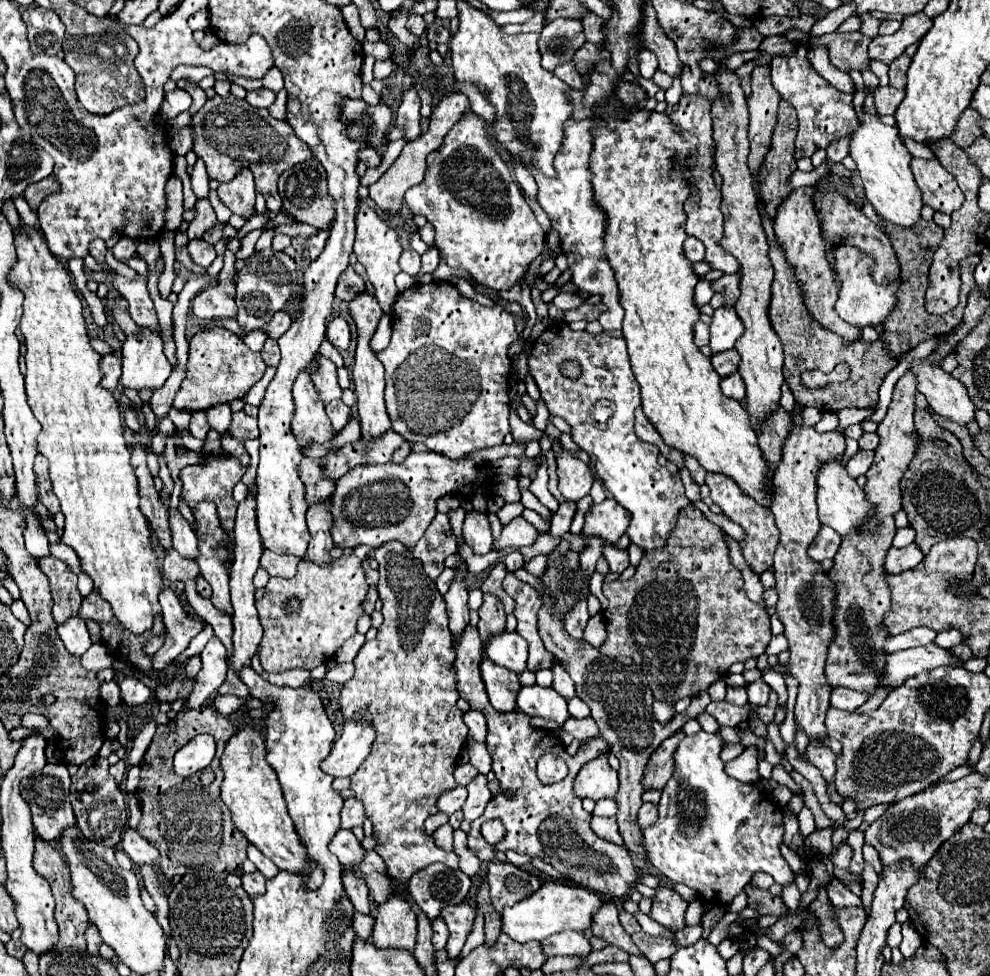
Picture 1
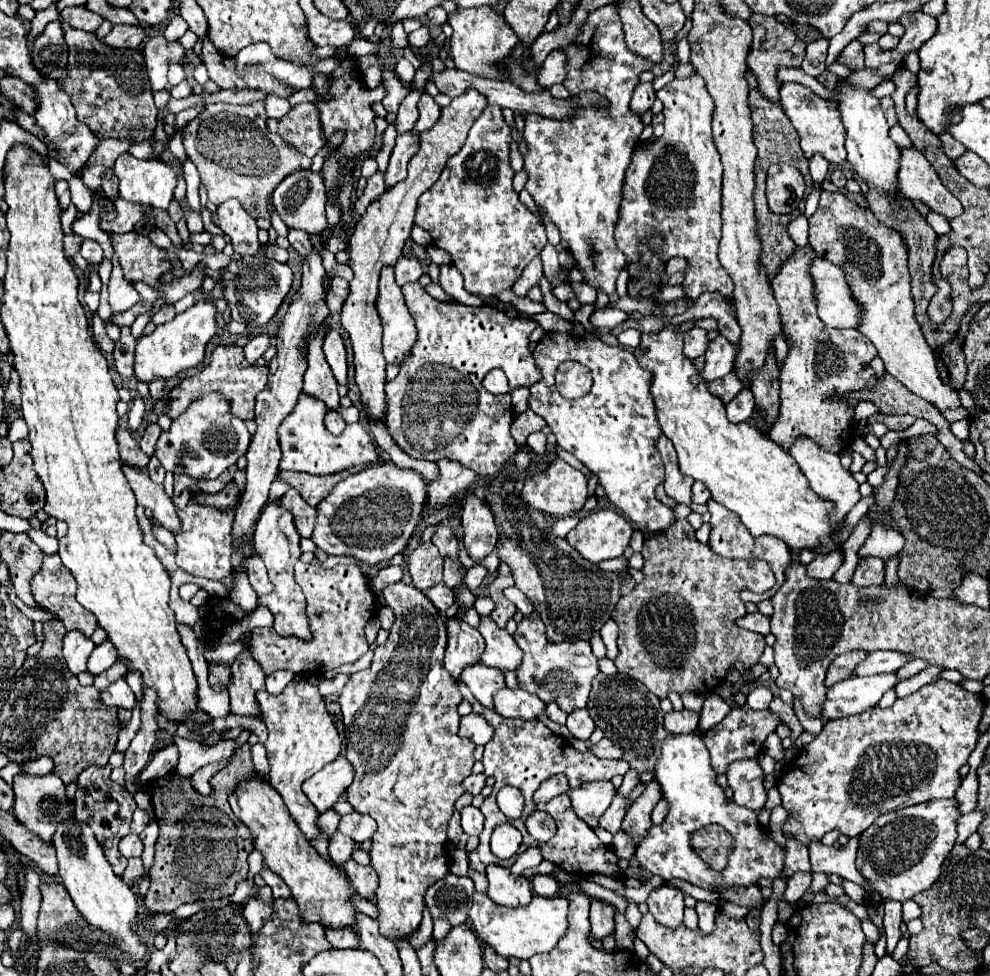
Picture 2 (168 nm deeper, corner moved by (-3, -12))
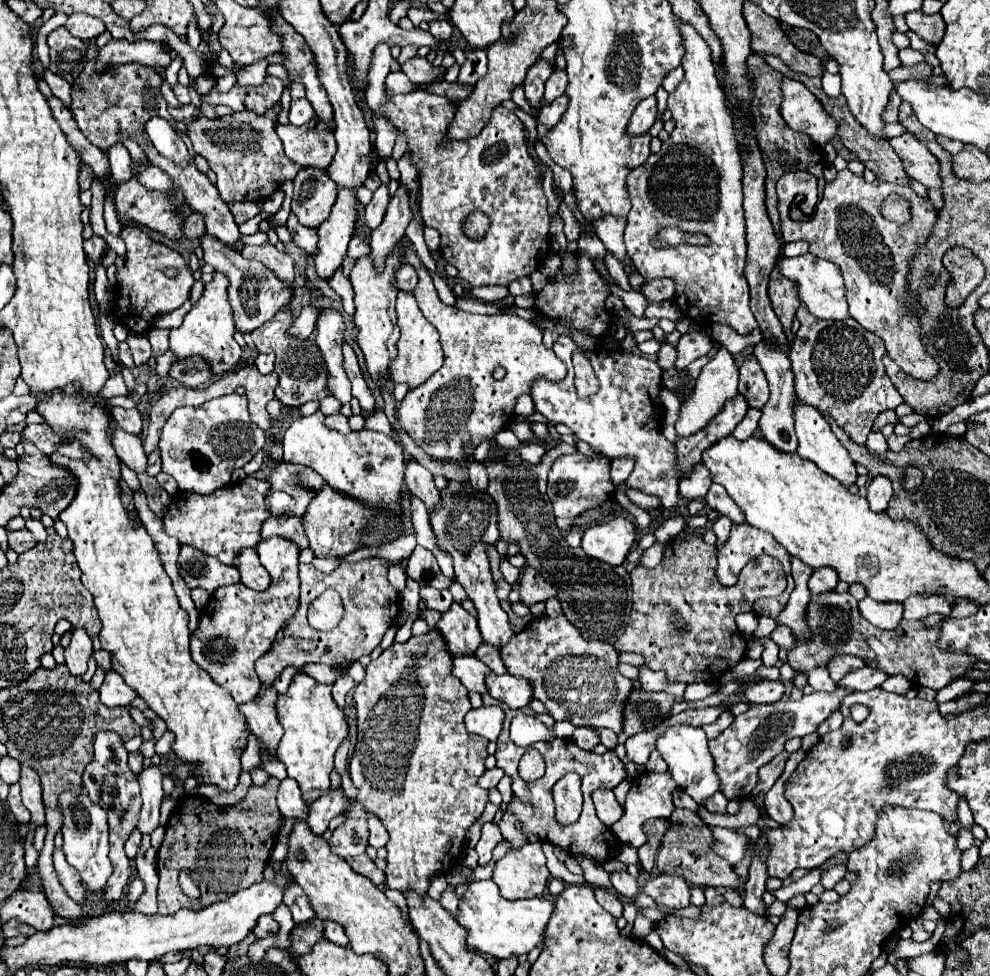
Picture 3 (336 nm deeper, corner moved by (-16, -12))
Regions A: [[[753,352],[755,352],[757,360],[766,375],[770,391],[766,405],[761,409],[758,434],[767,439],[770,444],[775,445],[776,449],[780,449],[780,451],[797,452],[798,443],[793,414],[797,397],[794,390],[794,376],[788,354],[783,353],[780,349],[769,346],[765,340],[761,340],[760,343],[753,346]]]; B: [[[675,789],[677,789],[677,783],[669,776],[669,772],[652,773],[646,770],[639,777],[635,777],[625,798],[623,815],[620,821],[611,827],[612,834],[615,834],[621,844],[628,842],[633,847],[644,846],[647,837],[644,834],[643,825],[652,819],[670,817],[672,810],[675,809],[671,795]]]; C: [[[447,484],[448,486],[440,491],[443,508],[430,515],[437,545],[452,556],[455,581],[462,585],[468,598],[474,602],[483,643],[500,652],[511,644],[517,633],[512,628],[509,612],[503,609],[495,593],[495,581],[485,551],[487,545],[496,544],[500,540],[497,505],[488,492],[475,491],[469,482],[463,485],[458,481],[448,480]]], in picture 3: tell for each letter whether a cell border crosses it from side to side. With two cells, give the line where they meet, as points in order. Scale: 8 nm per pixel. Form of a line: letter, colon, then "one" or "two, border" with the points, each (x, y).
A: one
B: one
C: one

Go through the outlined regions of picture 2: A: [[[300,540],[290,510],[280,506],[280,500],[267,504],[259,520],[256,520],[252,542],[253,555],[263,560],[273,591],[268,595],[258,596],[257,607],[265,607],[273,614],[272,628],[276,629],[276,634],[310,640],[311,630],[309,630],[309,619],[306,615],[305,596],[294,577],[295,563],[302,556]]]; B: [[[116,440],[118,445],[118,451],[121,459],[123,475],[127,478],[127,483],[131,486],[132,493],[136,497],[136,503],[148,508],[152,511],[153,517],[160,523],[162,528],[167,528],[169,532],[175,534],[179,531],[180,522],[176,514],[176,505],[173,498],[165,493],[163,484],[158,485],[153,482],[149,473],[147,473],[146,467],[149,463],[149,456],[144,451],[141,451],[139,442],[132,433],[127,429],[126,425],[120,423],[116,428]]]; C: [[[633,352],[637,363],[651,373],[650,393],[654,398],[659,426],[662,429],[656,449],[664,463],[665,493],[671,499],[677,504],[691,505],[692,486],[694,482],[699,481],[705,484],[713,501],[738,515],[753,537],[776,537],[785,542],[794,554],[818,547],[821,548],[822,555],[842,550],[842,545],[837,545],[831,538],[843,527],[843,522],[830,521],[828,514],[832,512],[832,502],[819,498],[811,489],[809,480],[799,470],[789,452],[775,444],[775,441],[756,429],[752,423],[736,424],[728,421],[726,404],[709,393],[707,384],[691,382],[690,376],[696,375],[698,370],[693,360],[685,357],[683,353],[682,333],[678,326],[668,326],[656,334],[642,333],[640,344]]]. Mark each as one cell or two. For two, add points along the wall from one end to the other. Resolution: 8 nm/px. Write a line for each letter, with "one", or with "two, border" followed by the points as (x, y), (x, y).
A: one
B: two, border (121, 460), (133, 465), (145, 470)
C: two, border (662, 434), (670, 440), (675, 449), (679, 471), (694, 481)

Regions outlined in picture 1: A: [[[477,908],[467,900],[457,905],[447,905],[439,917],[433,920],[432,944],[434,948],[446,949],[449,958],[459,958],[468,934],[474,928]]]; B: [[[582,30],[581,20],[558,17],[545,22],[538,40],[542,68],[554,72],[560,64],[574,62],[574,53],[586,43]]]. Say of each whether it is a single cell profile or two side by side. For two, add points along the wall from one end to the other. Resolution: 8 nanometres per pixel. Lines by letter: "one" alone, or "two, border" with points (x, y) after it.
A: two, border (439, 917), (445, 922), (448, 929), (445, 947)
B: one

